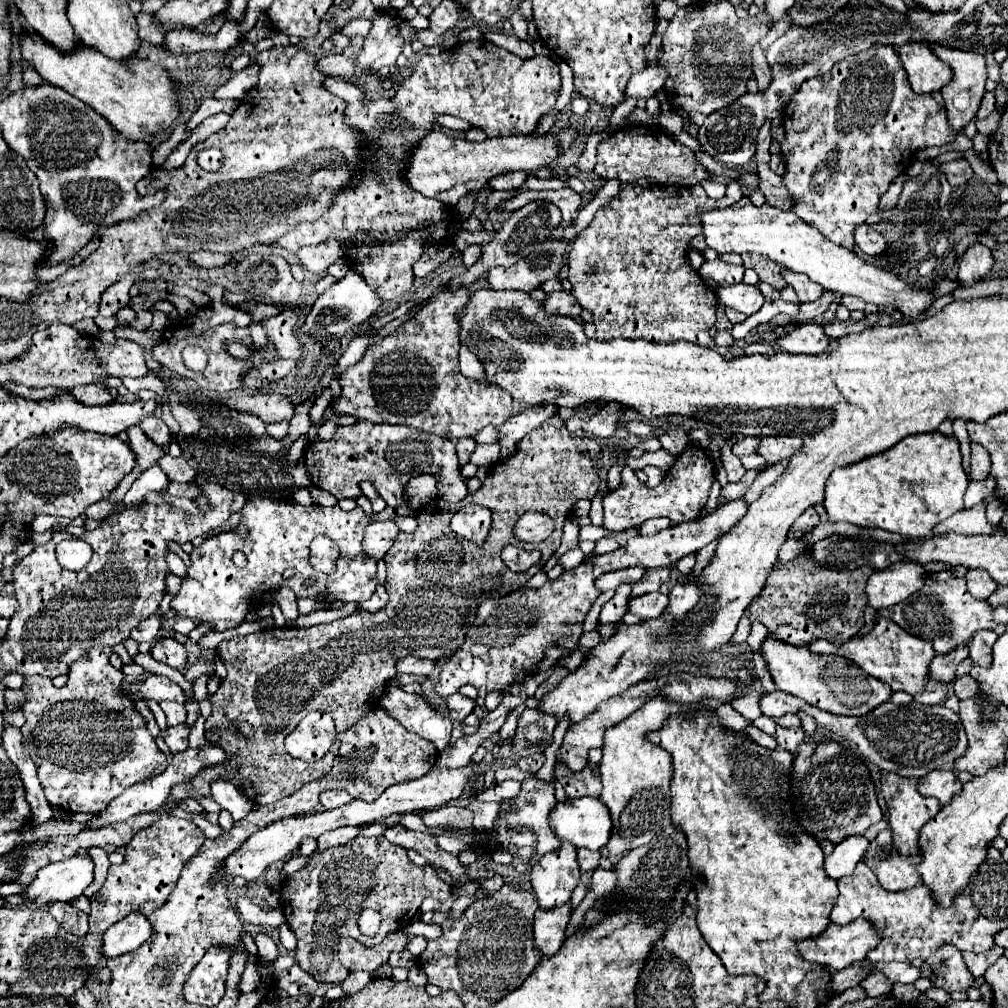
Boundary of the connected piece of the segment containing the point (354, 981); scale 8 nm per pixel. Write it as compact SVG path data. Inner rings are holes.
M356 972L356 974L350 974L350 976L342 982L342 990L344 990L346 994L356 994L356 992L360 992L370 980L372 980L372 972Z

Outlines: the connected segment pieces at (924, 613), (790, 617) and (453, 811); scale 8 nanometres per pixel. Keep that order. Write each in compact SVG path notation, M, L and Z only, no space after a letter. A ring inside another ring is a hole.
M950 570L934 572L926 576L922 590L912 594L912 598L890 606L888 610L878 610L878 616L894 620L900 628L904 628L912 636L920 636L922 640L932 642L936 654L948 654L958 646L970 642L974 632L978 630L994 630L994 608L986 600L976 600L966 590L966 580L952 576Z
M808 552L792 562L776 562L760 596L750 604L750 620L760 620L768 632L790 644L808 644L816 638L844 642L864 628L864 608L868 606L864 586L874 568L860 566L844 572L824 572L814 566Z
M442 806L426 812L422 810L418 816L426 826L450 826L458 830L472 828L472 818L474 818L474 814L468 808L458 808L458 806Z

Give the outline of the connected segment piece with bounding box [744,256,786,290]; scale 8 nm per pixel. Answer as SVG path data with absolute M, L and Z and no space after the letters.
M746 256L744 258L746 266L750 266L762 282L768 282L772 288L776 290L782 290L786 286L782 274L780 274L780 266L776 266L776 262L772 262L770 258L764 258L764 256Z

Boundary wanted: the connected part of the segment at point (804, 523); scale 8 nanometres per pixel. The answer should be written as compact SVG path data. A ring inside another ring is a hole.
M810 506L810 508L792 524L792 528L790 528L790 532L788 532L788 538L802 538L802 536L804 536L806 532L810 532L818 522L820 522L818 512L816 512L814 506Z

